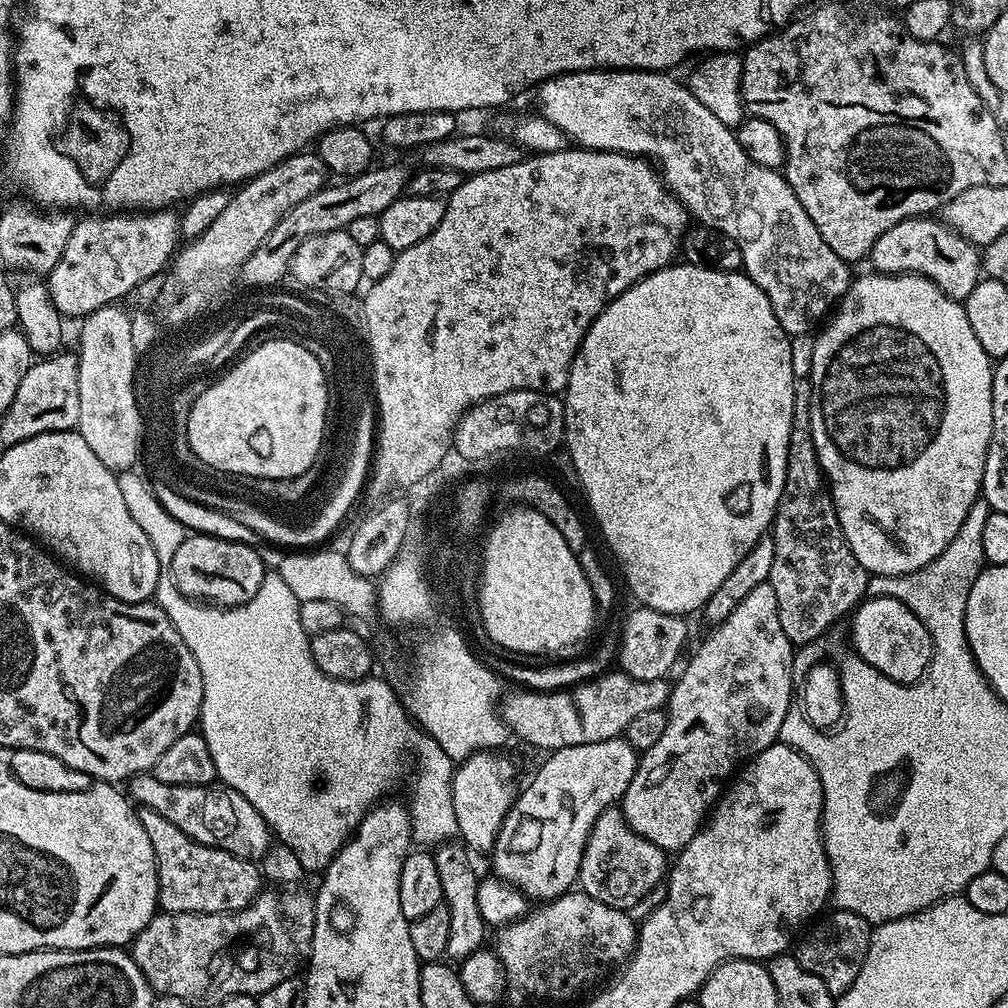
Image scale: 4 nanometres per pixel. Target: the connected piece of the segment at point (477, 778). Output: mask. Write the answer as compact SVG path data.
M495 751L475 752L461 760L452 774L454 818L458 818L458 836L473 853L491 853L498 838L498 830L518 795L518 784L516 788L515 782L512 781L511 768L498 755L500 754Z

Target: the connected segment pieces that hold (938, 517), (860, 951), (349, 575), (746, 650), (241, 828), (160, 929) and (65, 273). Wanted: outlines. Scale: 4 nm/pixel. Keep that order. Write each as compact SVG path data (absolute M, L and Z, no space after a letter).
M915 274L871 275L872 276L860 276L857 280L855 277L855 279L849 283L844 299L840 301L838 307L831 313L830 319L823 325L823 328L825 327L824 333L819 333L819 335L816 336L814 362L812 363L812 374L810 377L812 382L810 426L814 434L814 446L818 450L820 469L824 472L824 479L827 483L828 491L832 494L832 505L836 508L838 522L842 526L842 534L846 538L846 542L850 546L854 558L858 558L858 562L862 562L862 566L872 576L908 576L910 573L916 572L920 568L925 568L930 562L934 562L934 558L938 558L938 554L942 554L942 550L946 550L946 546L950 546L950 542L954 542L958 530L962 530L962 522L966 522L966 514L970 514L972 505L977 503L978 497L981 495L982 489L980 483L984 477L986 454L988 453L990 434L992 433L992 370L994 361L991 356L986 354L986 350L982 350L982 342L978 342L978 338L975 337L974 326L970 326L970 318L966 318L966 310L964 309L963 303L958 300L950 299L946 294L942 294L942 290L938 290L938 286L935 282L926 279L925 276L917 276Z
M839 910L830 912L823 918L817 919L803 933L804 941L802 941L802 936L799 943L795 945L794 955L799 964L806 966L806 970L810 970L810 974L814 974L824 983L826 990L830 990L833 998L838 998L843 992L850 990L854 978L858 978L858 974L862 970L862 962L866 962L873 925L869 924L866 918L853 912Z
M322 549L311 551L312 554L308 552L285 553L288 555L276 566L276 571L296 600L301 603L306 601L334 602L335 605L344 609L349 617L354 616L364 620L368 620L372 616L374 618L379 605L378 588L375 581L371 577L354 572L343 551L320 550Z
M772 584L754 586L754 590L738 602L734 614L709 632L712 633L689 658L680 681L671 685L666 705L666 730L662 730L662 738L658 738L654 746L643 749L640 765L622 798L622 811L628 825L665 854L679 853L687 846L690 838L704 827L737 769L779 741L782 722L786 722L788 709L794 704L794 645L786 638L786 630L782 630L778 598Z
M147 771L131 777L127 781L126 792L140 808L149 808L154 810L154 814L162 814L166 822L174 822L182 834L194 838L194 842L202 842L202 846L214 846L243 860L258 862L274 843L272 829L262 814L258 814L258 810L254 810L254 806L250 806L250 802L238 794L238 790L228 788L225 784L170 786L170 782L158 782L158 778Z
M264 890L250 904L237 912L202 914L201 912L161 911L130 945L132 961L142 970L153 992L182 998L189 1006L219 1006L231 996L260 997L270 986L291 980L302 968L302 961L312 951L312 935L316 921L316 902L300 890Z
M132 210L127 214L88 214L85 216L88 216L85 220L77 219L75 223L73 223L70 242L66 242L66 250L62 250L62 258L58 258L58 266L54 266L52 273L46 277L50 298L61 316L65 318L71 318L71 316L77 316L77 318L89 316L91 312L98 310L102 306L123 301L123 296L128 296L131 292L133 295L133 293L142 286L142 282L157 279L157 277L161 275L159 272L162 271L163 268L165 271L165 269L169 267L170 261L175 257L178 251L178 243L176 244L176 240L179 241L181 239L181 217L172 210Z

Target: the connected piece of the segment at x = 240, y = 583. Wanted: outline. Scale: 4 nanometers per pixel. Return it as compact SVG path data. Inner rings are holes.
M185 535L182 546L174 550L170 565L170 578L176 583L176 589L186 599L211 604L214 608L237 608L250 602L258 594L258 586L262 586L266 567L250 545L240 543L239 539L226 540L223 536Z

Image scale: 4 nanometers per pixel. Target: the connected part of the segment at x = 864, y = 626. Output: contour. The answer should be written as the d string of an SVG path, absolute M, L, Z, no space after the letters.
M889 596L867 597L853 611L850 621L853 651L880 673L900 684L914 684L926 673L933 656L930 632L909 607Z

